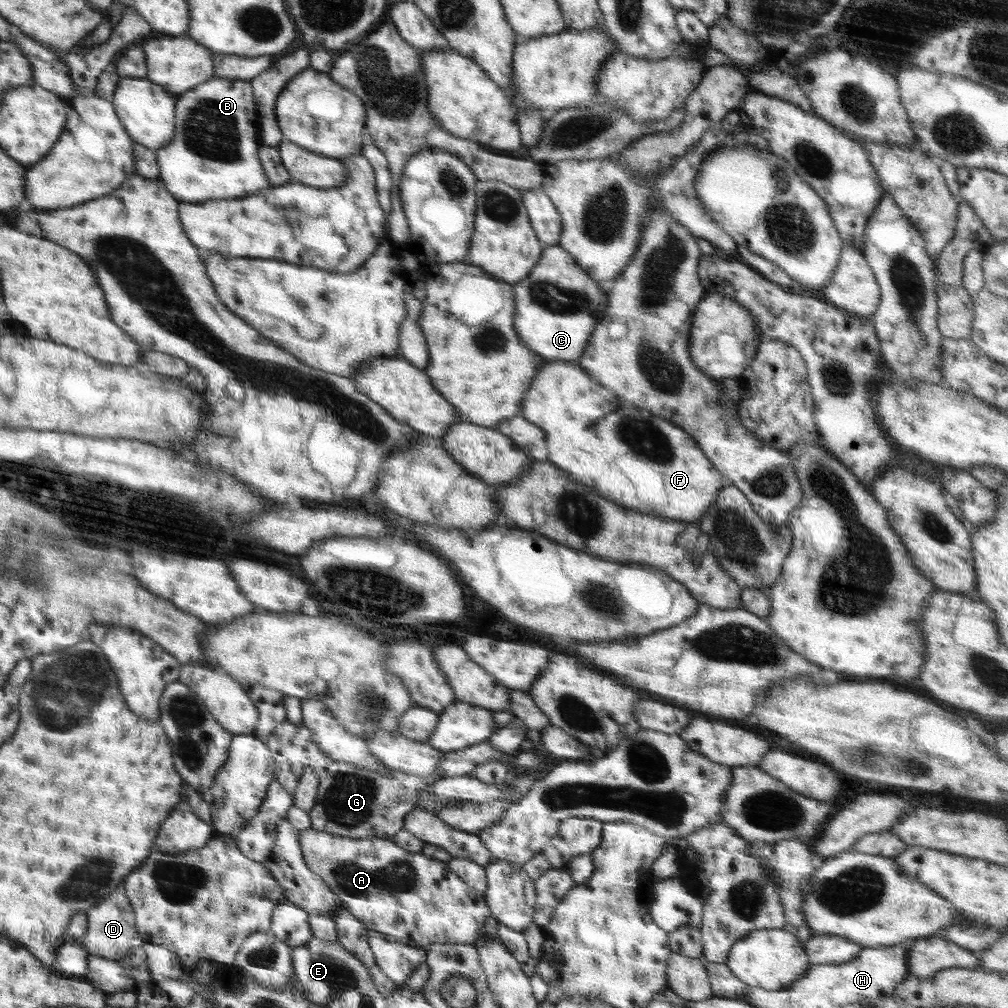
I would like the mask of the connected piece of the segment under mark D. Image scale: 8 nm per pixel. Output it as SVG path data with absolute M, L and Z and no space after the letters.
M122 889L110 893L104 901L88 910L86 916L87 932L81 943L88 954L119 961L130 957L136 949L142 949L147 944L137 930L137 914L133 910L133 904Z

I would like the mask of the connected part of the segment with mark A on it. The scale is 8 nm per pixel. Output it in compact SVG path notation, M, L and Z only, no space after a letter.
M310 828L299 831L298 845L306 866L320 875L324 884L336 894L349 914L369 930L382 933L405 945L427 949L434 943L475 944L480 928L485 927L489 912L484 896L468 886L447 863L410 853L390 839L354 839L336 837Z

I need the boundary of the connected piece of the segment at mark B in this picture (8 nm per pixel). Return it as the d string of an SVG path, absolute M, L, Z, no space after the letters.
M212 77L176 95L172 140L156 150L160 182L181 201L244 198L273 188L258 159L258 108L250 81Z

